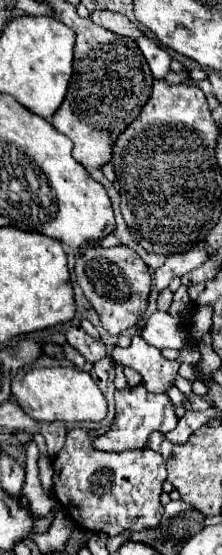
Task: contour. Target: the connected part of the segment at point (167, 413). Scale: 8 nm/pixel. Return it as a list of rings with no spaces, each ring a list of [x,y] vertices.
[[[138,384],[134,388],[130,388],[130,392],[116,392],[116,420],[112,424],[112,428],[98,436],[94,440],[96,450],[106,450],[106,452],[124,452],[124,450],[136,450],[136,448],[144,448],[146,440],[152,432],[170,432],[172,428],[176,428],[178,418],[174,414],[174,404],[170,402],[168,396],[150,396],[150,392]]]

